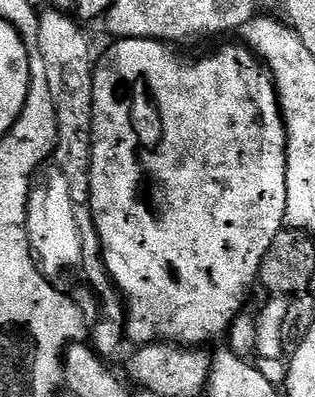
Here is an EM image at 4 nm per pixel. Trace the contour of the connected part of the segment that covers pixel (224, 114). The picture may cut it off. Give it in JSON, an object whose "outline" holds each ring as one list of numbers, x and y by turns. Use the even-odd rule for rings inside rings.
{"outline":[[118,38,114,45,97,61,94,69,94,141,92,142,92,162,90,163,90,212,94,215,94,225,102,243,102,258,112,269,112,279,118,285,118,291,124,297,126,305,126,336,135,340,135,345,157,344,169,342,179,346,206,346,209,340,218,340,230,331,230,323,243,311,242,299,250,292,253,284,259,283,258,271,260,262,264,262,264,254,268,254,268,246,272,246,272,238,282,231,286,224,286,123,282,120,282,108,278,105,278,92,274,88,274,77,266,70,266,65,241,43,230,44,219,50,215,56,206,56,203,60,178,60,169,43,161,40,131,40]]}

